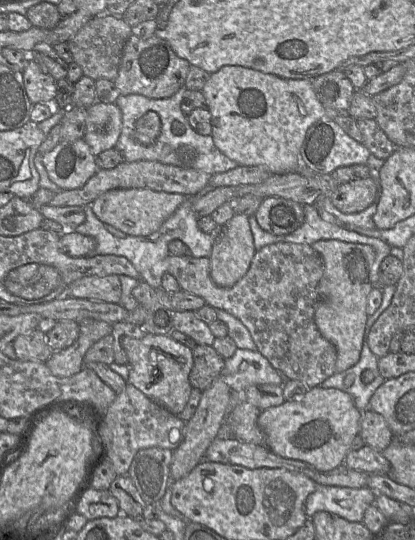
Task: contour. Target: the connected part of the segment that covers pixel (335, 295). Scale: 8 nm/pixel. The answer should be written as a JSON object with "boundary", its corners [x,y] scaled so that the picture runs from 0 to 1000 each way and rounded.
{"boundary":[[[769,444],[747,456],[778,483],[757,596],[771,619],[810,644],[807,691],[831,689],[865,669],[880,628],[884,554],[899,535],[889,502],[904,481],[904,465],[889,454],[819,444]]]}

